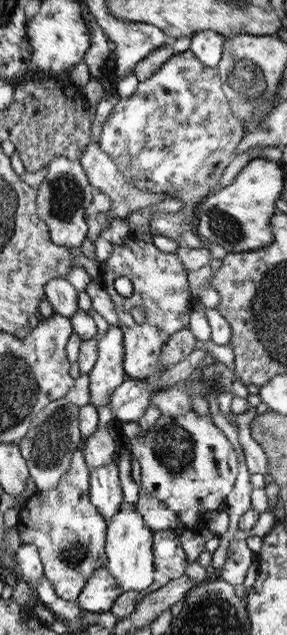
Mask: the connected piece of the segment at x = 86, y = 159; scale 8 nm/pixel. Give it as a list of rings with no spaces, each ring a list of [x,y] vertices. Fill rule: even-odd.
[[[92,138],[79,161],[93,188],[100,194],[111,195],[110,218],[124,219],[126,216],[135,213],[135,211],[158,205],[161,201],[168,198],[167,193],[155,194],[146,190],[141,190],[139,187],[135,186],[135,184],[125,181],[124,176],[119,172],[117,165],[100,149],[100,145],[97,145]]]

